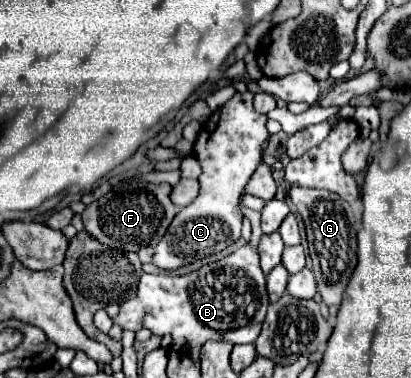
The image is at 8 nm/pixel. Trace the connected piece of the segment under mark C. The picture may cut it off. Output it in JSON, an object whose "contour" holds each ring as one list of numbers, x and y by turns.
{"contour":[[235,94,225,106,215,110,211,118,203,124,201,134,195,142,195,158,199,160,203,172,199,176,199,196,177,212,165,236,157,244,153,264,163,270,175,270,197,258,211,256,225,250,241,238,243,212,239,206,239,196,245,190,251,174,261,164,263,144,269,138,267,116,253,108,253,94]]}

